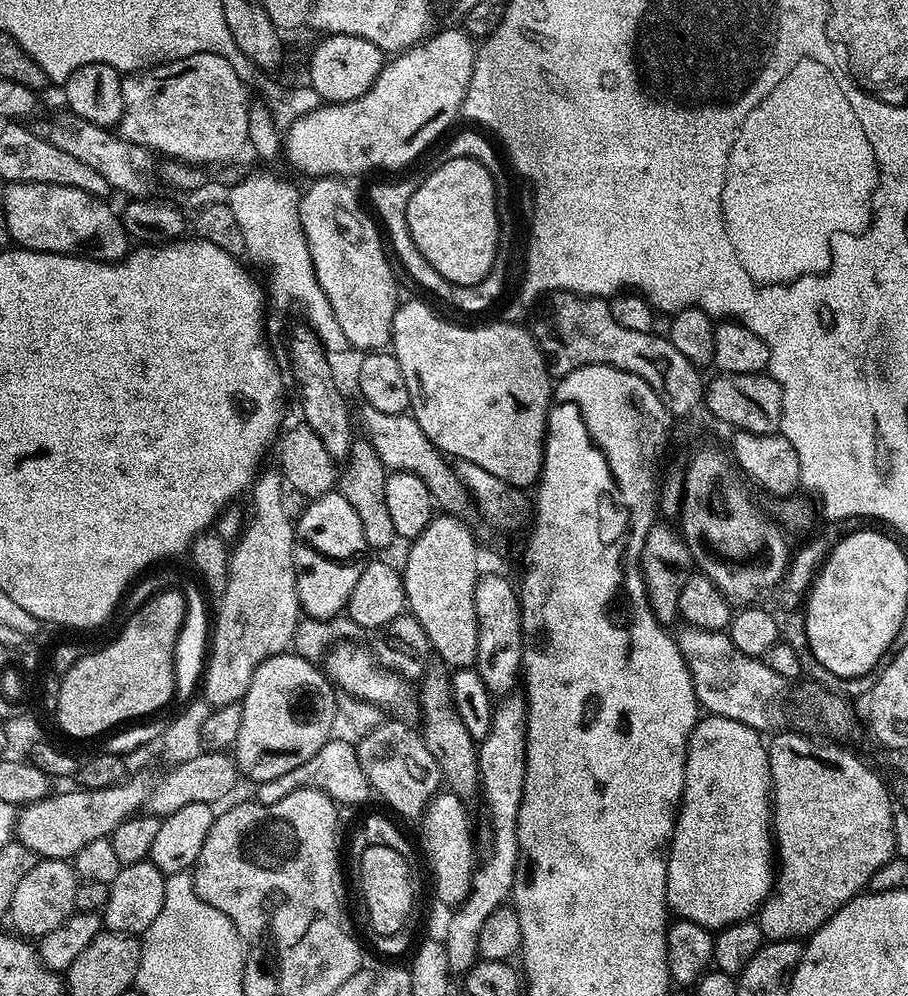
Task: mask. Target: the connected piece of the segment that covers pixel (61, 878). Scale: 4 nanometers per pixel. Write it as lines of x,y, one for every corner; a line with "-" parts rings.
37,859
34,870
18,885
14,902
10,902
7,919
12,920
11,927
24,938
39,938
50,934
50,930
58,930
76,911
74,890
78,890
79,885
76,869
68,860

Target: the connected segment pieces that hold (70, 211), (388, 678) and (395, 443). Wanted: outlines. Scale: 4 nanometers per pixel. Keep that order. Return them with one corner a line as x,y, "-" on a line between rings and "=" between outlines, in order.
9,183
8,188
4,192
4,200
2,207
6,210
6,224
8,226
8,234
13,245
21,248
29,248
35,252
57,252
63,256
87,256
89,260
102,260
105,262
119,262
128,255
130,251
130,237
128,231
125,230
124,224
120,221
117,209
112,209
110,205
99,196
91,196
86,194
86,190
78,190
74,186
58,186
57,184
14,184
=
353,640
337,641
324,658
324,668
330,680
347,697
362,700
390,713
397,719
410,718
415,711
419,711
418,692
415,685
405,676
393,671
366,646
352,642
=
361,403
360,416
358,412
358,424
364,427
363,435
367,441
372,444
373,450
378,454
378,458
383,462
385,469
393,472
412,472
418,478
422,478
422,482
426,482
426,486
430,490
433,501
437,505
440,504
445,513
452,514
457,511
456,507
460,503
465,502
466,493
459,483
455,473
452,471
451,465
445,455
436,447
434,442
430,442
430,438
426,438
426,434
418,426
418,422
411,416
405,414
382,414
382,410
374,410
374,406

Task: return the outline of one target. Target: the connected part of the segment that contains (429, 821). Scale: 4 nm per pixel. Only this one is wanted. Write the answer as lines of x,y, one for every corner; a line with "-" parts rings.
441,790
436,793
435,796
432,797
432,800
429,801
427,808
424,809
424,814
422,819
419,821
420,824
420,844
418,840
418,848
424,851
424,856
428,859
428,868
432,871
432,884
436,887
436,893
434,893
435,899
441,900
442,902
449,904
451,906
455,906
457,904
461,904
465,900
466,897
470,894
470,890
472,889
472,869
474,867
474,836
472,840
472,828
468,825
468,812
464,809
466,806
465,801
458,796
455,795
452,791
449,790

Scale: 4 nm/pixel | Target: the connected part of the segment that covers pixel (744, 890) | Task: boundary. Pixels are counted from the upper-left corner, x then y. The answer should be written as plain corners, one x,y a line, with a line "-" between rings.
705,715
688,743
684,799
668,849
669,909
679,919
719,930
749,919
773,888
772,775
765,737
734,718

